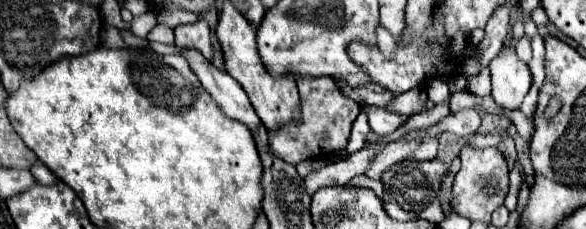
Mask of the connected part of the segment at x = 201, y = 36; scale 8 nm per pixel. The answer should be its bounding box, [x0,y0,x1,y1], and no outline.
[174,20,214,60]

